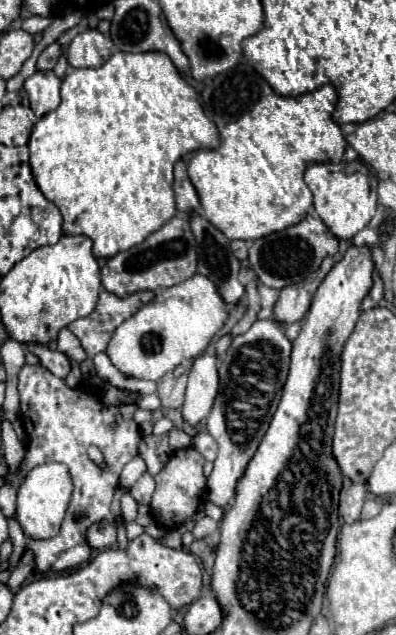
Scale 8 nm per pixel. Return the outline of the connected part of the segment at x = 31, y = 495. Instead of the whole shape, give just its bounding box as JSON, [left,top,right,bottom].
[17,463,73,539]

